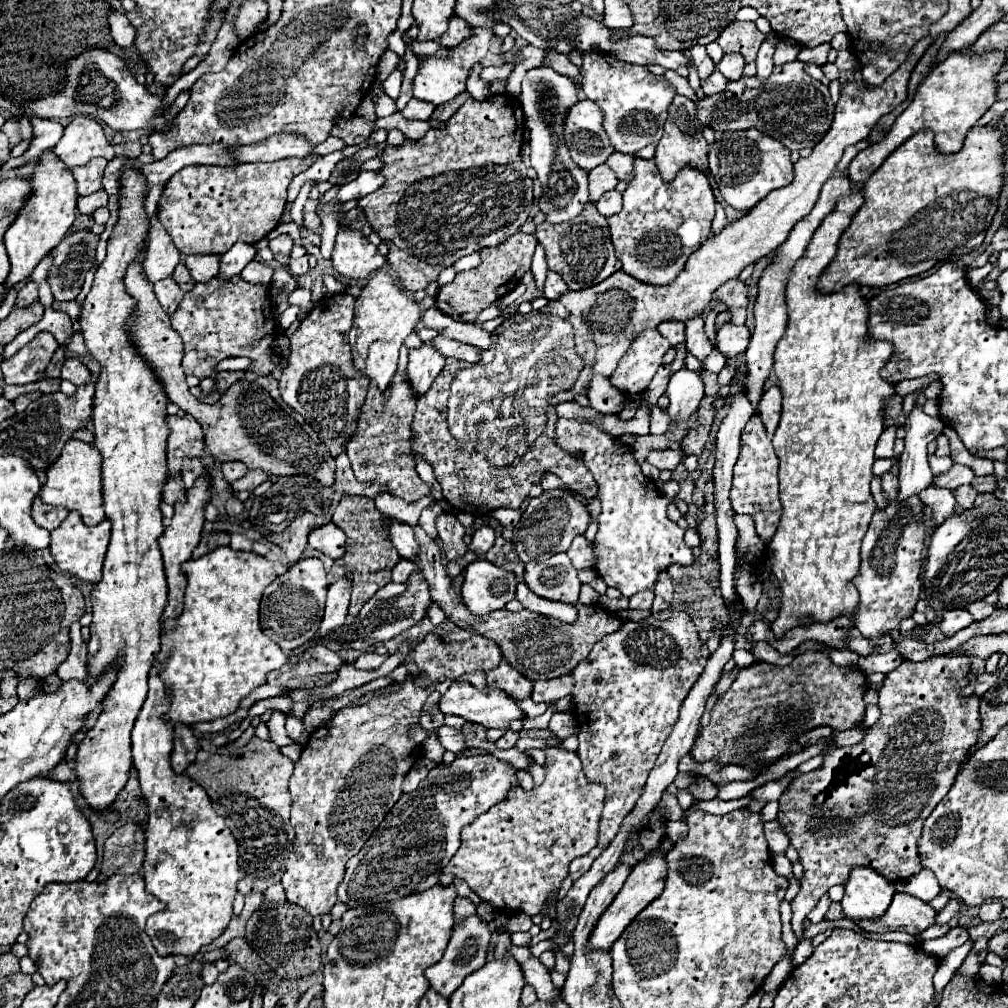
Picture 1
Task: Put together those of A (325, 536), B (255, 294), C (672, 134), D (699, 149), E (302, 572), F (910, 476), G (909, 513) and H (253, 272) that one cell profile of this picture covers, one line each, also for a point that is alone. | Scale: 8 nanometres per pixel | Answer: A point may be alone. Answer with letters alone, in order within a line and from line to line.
A
B
C D
E
F
G
H

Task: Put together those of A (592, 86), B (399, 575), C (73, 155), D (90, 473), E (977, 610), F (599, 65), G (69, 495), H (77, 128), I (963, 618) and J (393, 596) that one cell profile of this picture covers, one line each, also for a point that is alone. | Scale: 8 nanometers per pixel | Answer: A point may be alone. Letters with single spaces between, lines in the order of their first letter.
A F
B
C H
D G
E
I
J

